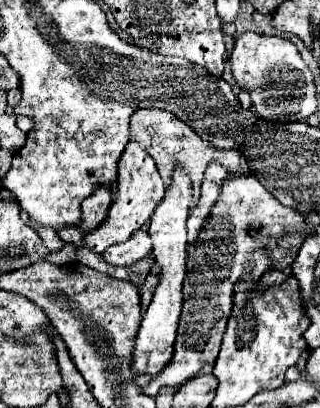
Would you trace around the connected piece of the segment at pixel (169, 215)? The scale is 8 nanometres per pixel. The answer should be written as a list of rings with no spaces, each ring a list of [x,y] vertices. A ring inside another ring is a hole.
[[[175,169],[173,173],[173,183],[165,191],[163,201],[157,205],[151,225],[149,225],[149,235],[153,237],[153,255],[157,265],[161,267],[159,273],[159,285],[155,289],[153,301],[143,315],[139,335],[135,339],[135,353],[131,361],[131,369],[135,369],[135,375],[157,375],[171,363],[171,351],[175,345],[177,337],[177,323],[181,315],[181,303],[183,303],[183,293],[181,285],[185,279],[185,257],[187,257],[187,217],[189,209],[193,203],[191,195],[191,181],[183,169]]]

